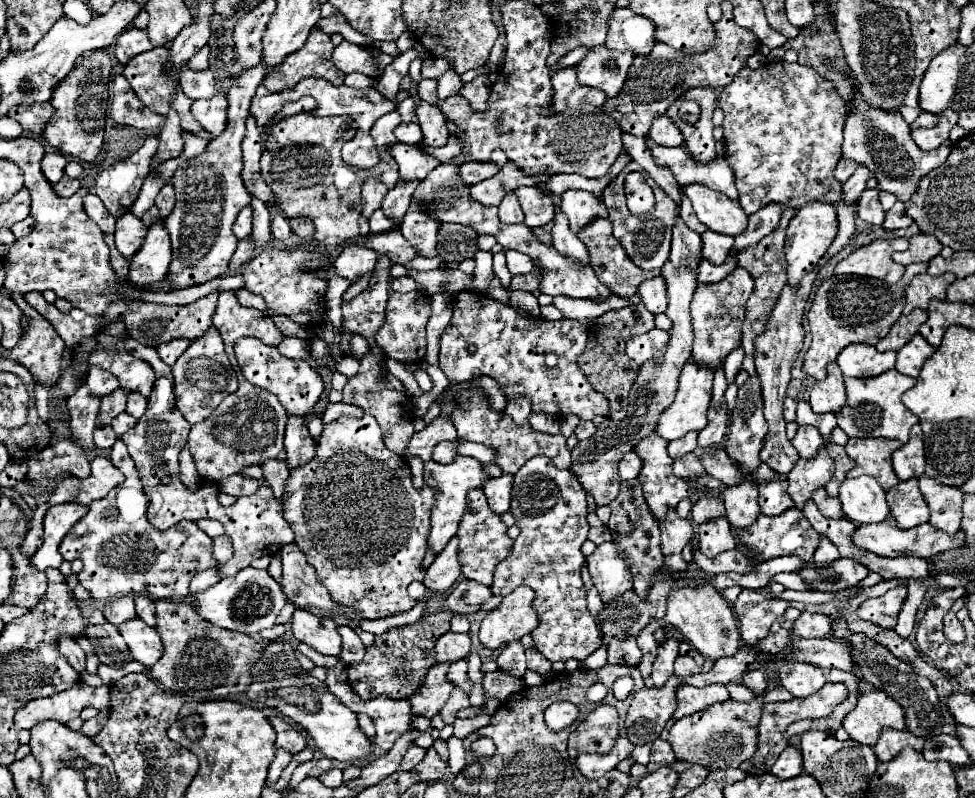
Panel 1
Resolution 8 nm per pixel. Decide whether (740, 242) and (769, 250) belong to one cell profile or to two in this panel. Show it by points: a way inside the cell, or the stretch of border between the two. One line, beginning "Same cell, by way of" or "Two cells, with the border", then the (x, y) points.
Two cells, with the border (738, 251), (744, 250), (745, 248), (748, 248), (750, 245), (757, 244), (759, 240), (762, 240), (765, 236), (771, 234)

